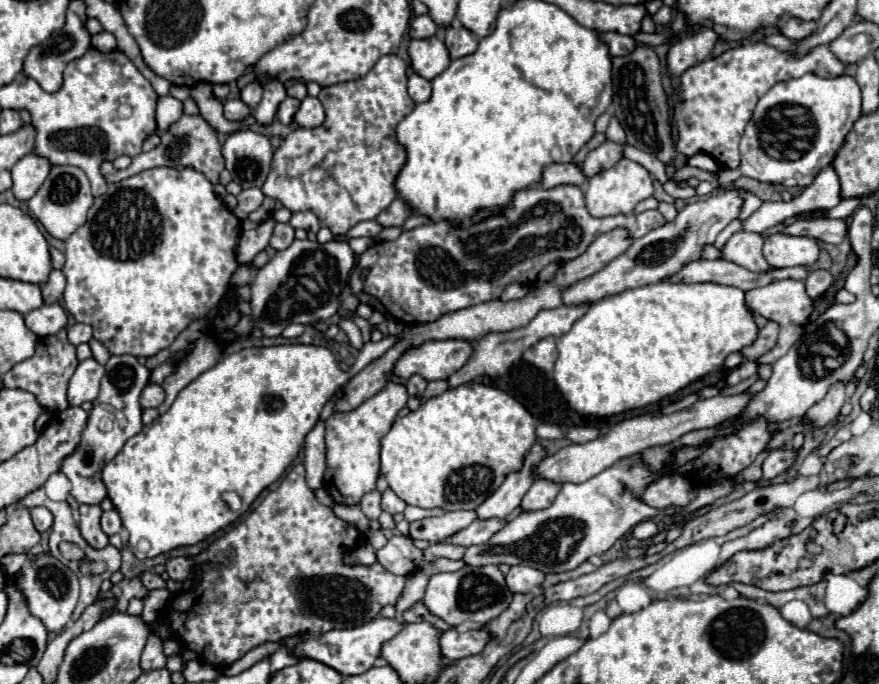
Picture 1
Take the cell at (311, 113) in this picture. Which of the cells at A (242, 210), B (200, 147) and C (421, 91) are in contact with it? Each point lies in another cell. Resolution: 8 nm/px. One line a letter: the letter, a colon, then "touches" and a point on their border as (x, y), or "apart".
A: apart
B: apart
C: apart

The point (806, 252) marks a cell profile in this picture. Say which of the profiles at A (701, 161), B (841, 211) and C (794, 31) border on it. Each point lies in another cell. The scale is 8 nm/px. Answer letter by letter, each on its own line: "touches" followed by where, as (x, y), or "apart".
A: apart
B: apart
C: apart

